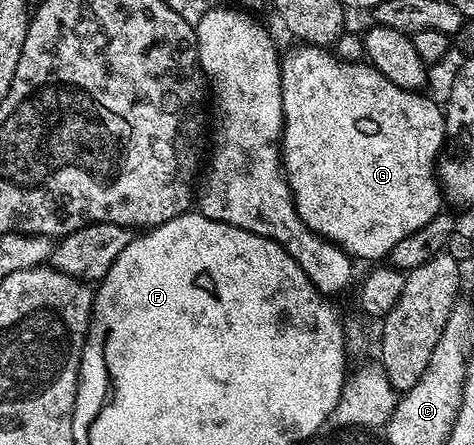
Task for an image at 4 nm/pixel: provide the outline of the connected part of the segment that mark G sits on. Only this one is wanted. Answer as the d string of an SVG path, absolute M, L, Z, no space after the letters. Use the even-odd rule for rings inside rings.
M361 61L355 62L354 67L346 67L346 103L342 103L342 107L334 107L334 115L330 115L330 111L326 111L326 115L322 115L322 119L318 119L318 111L314 111L314 119L310 119L310 115L306 115L306 119L302 119L302 111L290 111L290 123L282 123L282 141L280 144L282 169L286 173L290 192L294 195L294 204L298 210L298 216L304 221L304 225L308 225L308 229L312 229L317 235L328 240L329 243L341 247L347 255L355 260L374 259L370 261L382 261L389 256L392 245L404 241L404 237L416 233L416 229L428 225L428 221L432 221L432 217L440 214L441 207L438 206L443 206L444 199L440 194L436 168L446 142L446 117L439 104L437 107L426 96L426 93L405 91L403 87L392 85L392 81L388 81L388 77L384 77L376 68ZM350 75L354 75L354 83L358 83L358 91L354 91L354 95L350 95Z

